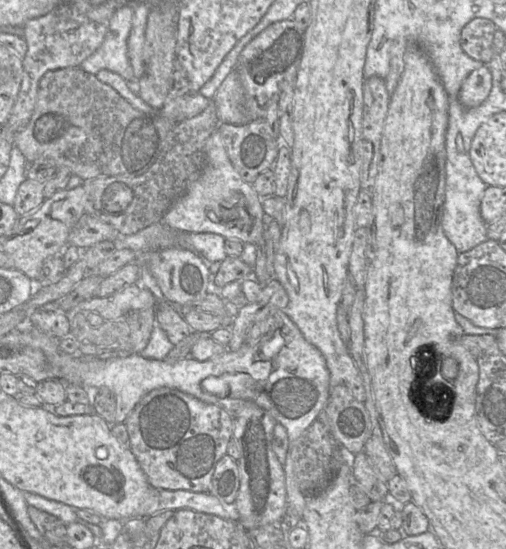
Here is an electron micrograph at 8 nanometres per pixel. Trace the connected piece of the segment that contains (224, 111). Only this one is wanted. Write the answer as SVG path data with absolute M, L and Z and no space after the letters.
M232 71L219 86L215 105L219 122L236 125L263 118L266 112L254 97L246 94L236 71Z

